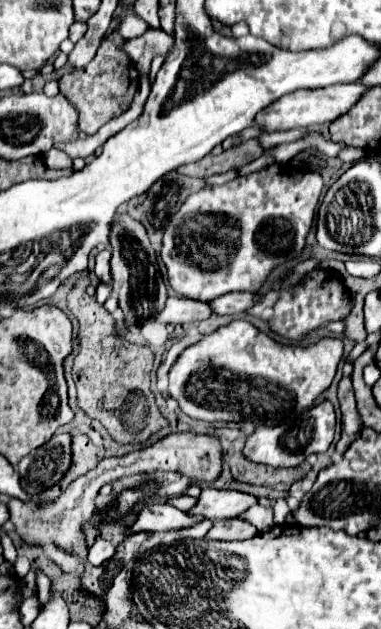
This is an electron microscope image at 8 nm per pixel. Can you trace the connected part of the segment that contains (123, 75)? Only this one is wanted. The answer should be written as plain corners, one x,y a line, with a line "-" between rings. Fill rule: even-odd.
114,33
108,39
102,41
96,57
84,65
82,69
76,69
72,73
64,73
60,83
60,93
72,103
78,111
79,130
86,135
94,135
104,123
108,123
112,117
124,113
132,97
138,89
138,71
130,65
130,57
126,57
124,51
118,49
122,39

